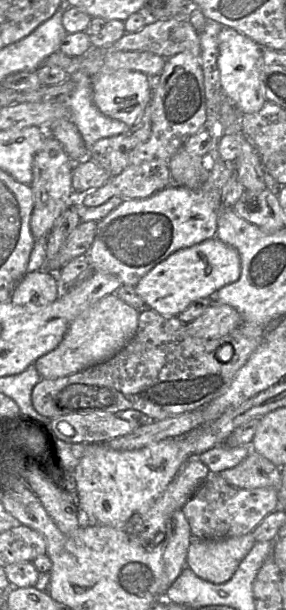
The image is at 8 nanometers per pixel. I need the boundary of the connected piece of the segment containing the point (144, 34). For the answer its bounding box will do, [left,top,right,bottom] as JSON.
[105,19,200,58]

